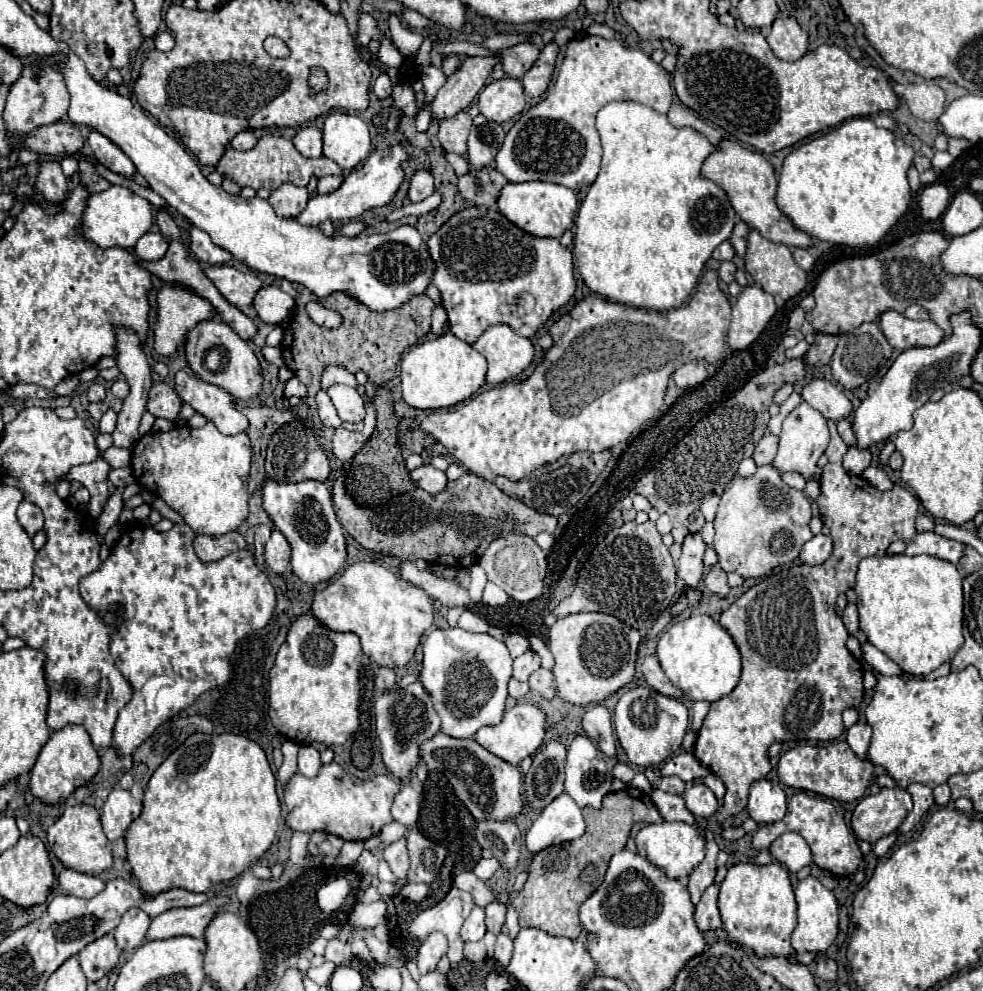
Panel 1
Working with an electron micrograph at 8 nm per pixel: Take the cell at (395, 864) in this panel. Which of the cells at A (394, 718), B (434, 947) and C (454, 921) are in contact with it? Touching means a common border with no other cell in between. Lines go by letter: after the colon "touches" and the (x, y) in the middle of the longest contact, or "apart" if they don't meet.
A: apart
B: apart
C: apart

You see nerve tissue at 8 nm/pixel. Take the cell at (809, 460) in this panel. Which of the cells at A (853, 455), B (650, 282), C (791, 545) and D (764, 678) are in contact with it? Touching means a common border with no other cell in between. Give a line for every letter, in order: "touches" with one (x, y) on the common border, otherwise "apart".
A: apart
B: apart
C: touches (775, 468)
D: touches (829, 436)

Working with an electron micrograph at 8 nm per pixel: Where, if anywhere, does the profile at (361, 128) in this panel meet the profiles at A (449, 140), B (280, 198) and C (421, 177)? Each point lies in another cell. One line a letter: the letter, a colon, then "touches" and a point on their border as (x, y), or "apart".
A: apart
B: apart
C: apart

